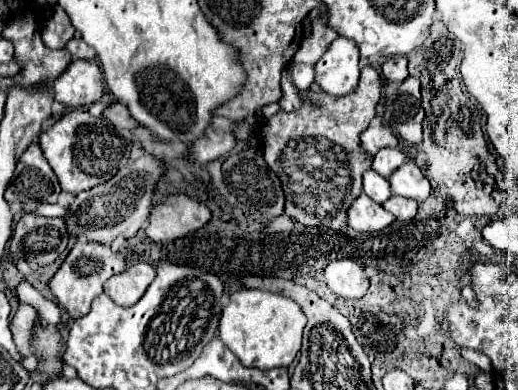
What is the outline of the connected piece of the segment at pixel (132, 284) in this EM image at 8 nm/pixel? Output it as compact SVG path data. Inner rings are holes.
M136 263L104 283L104 293L122 307L132 307L154 281L156 271L148 263Z

